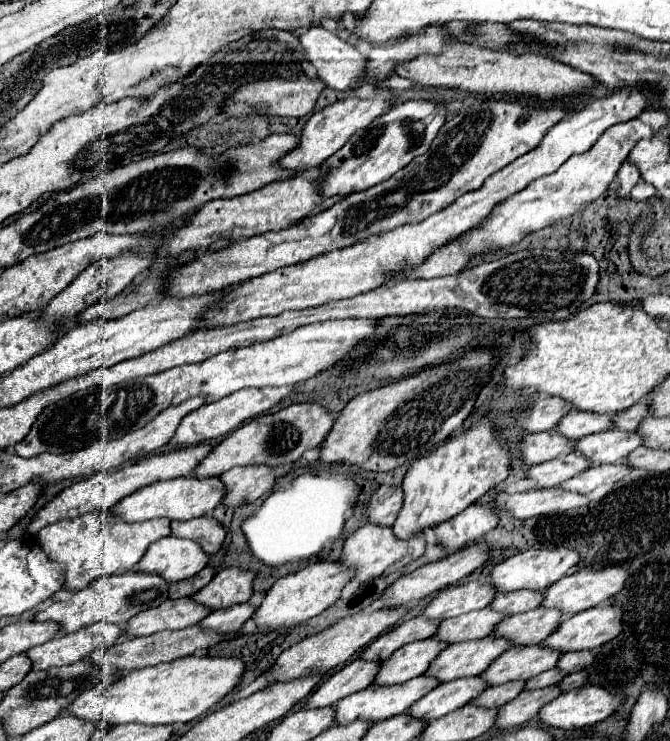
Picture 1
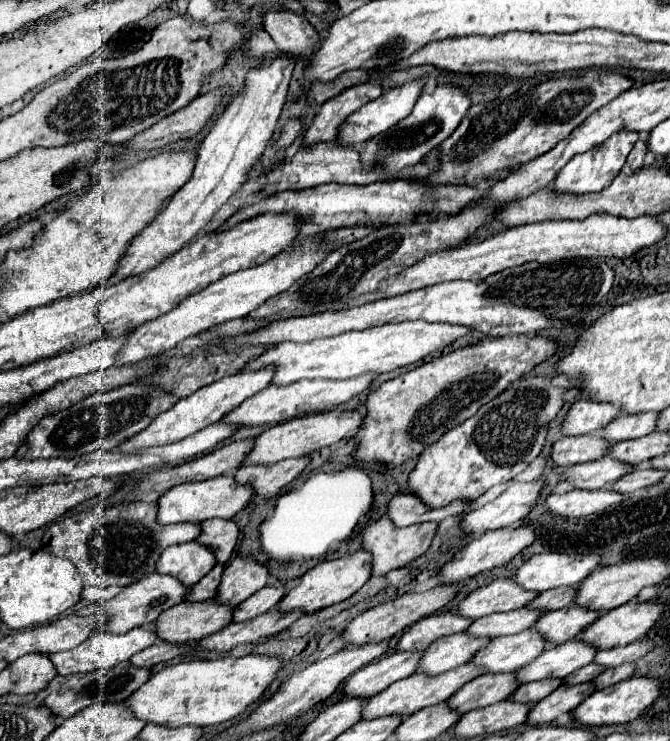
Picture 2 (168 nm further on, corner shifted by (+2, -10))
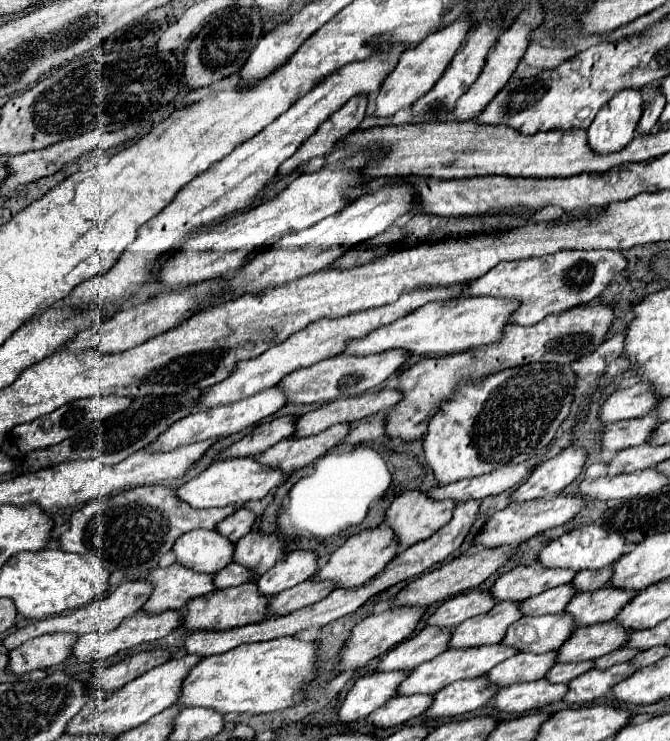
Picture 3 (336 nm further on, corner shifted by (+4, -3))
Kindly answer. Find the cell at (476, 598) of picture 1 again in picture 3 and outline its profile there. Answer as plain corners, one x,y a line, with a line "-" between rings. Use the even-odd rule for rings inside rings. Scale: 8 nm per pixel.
541,563
515,567
495,581
491,595
497,601
525,601
551,587
571,583
575,575
573,569
545,569

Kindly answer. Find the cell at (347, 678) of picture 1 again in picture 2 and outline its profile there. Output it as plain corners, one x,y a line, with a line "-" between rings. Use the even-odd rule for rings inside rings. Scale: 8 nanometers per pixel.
401,652
383,656
381,660
373,660
371,664
359,668
347,678
343,686
343,696
371,698
379,694
393,682
411,676
417,668
419,656
421,656
419,652

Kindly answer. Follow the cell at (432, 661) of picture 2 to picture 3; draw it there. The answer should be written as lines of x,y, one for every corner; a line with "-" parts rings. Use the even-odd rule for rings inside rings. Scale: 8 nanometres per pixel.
499,601
489,613
471,617
453,629
451,647
479,647
479,645
493,645
501,643
509,625
523,617
521,603
513,601

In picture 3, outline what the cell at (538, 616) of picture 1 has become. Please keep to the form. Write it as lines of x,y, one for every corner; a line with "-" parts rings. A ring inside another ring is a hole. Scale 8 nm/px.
601,587
597,591
579,593
565,609
565,613
571,613
577,625
593,625
615,619
621,609
631,603
635,597
635,591
617,589
617,587
-
579,621
591,621
591,623
579,623

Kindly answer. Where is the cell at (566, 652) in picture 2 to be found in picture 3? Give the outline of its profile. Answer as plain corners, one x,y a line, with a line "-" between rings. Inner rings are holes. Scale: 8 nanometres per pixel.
613,621
579,627
559,649
559,661
561,663
577,663
577,661
585,661
585,659
599,659
611,651
621,649
629,641
629,635
631,635
631,629
625,629
621,623
613,623

